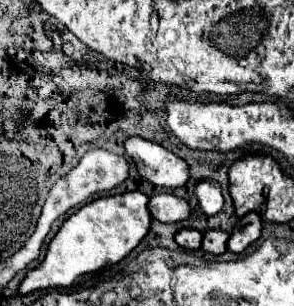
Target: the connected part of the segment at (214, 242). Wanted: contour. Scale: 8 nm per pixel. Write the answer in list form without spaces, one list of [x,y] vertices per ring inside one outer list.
[[[206,230],[202,238],[202,248],[210,254],[224,254],[226,252],[228,232],[224,230]]]

